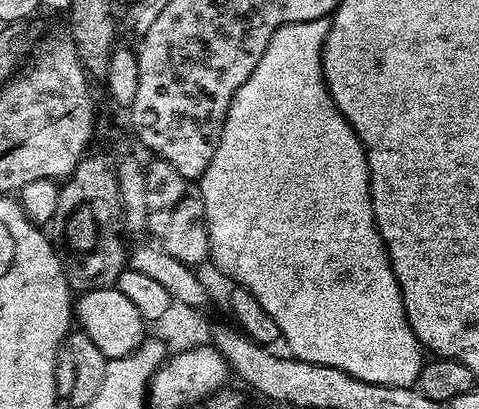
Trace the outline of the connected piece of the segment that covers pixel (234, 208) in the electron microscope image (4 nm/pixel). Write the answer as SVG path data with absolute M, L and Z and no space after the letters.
M323 17L274 31L270 43L266 43L266 51L262 51L262 59L258 59L258 67L254 67L250 79L238 87L234 99L228 104L226 123L214 151L214 159L210 159L210 165L198 178L200 194L204 200L204 224L208 227L208 252L211 264L216 264L230 280L236 281L232 283L250 291L250 295L254 295L258 303L266 307L270 319L278 323L283 344L288 344L287 352L291 356L306 363L338 367L338 371L346 371L366 383L411 389L416 385L426 357L406 319L402 291L396 282L392 265L388 262L388 252L384 250L384 240L380 238L376 226L372 210L372 188L368 178L368 156L364 154L364 145L347 119L338 111L332 94L328 92L328 83L324 80L324 44L331 26L331 17Z

